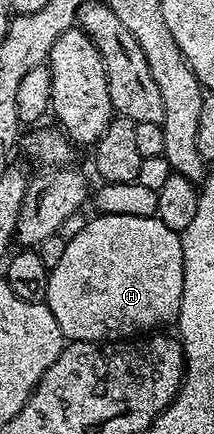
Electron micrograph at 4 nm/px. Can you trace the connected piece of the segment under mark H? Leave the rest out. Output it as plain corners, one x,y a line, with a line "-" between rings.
95,215
88,220
83,231
78,232
73,239
67,241
65,255
57,262
47,274
47,295
45,304
49,311
53,311
53,319
57,319
57,327
61,327
64,338
67,341
122,341
134,339
148,331
158,330
176,320
181,307
181,295
183,294
183,238
174,233
165,223
161,223
158,217
142,217
141,215

